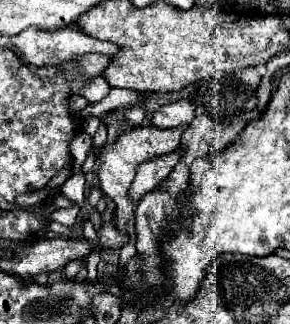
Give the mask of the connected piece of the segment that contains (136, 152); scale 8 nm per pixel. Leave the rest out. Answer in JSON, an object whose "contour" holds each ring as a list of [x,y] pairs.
{"contour":[[[142,126],[142,128],[134,128],[130,132],[120,134],[112,144],[96,150],[98,160],[102,160],[102,168],[100,168],[100,174],[98,174],[100,184],[102,184],[102,192],[116,202],[116,206],[118,206],[118,226],[122,228],[122,232],[130,232],[130,240],[120,250],[120,268],[124,268],[128,264],[128,260],[136,256],[136,234],[134,234],[134,208],[136,208],[136,204],[130,202],[130,196],[128,196],[128,188],[134,180],[134,172],[136,172],[138,164],[142,164],[150,158],[158,158],[162,154],[168,154],[170,150],[176,150],[182,134],[184,134],[184,128],[180,128],[180,126],[172,128],[172,130],[162,130],[162,128],[156,128],[156,126]]]}

